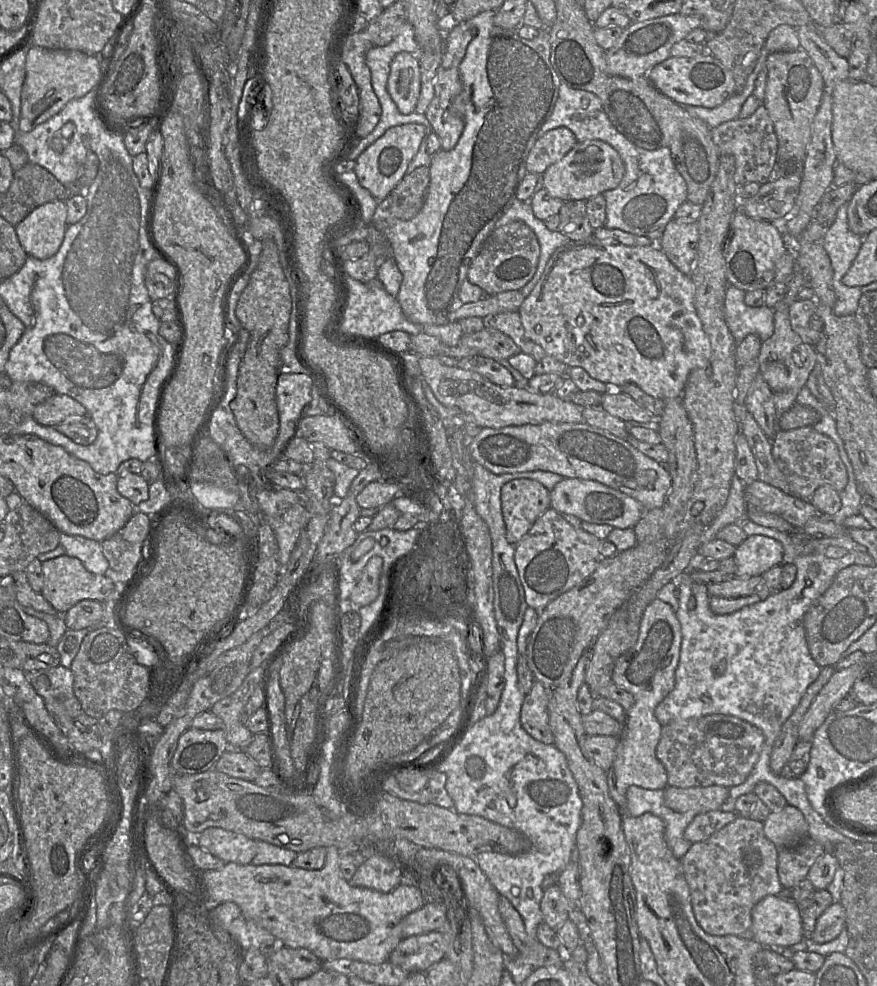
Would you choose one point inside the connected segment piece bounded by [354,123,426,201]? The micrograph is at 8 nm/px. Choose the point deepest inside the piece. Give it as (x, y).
(380, 168)

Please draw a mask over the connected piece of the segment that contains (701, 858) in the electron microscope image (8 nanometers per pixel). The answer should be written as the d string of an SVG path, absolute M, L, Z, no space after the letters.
M738 816L707 839L691 845L680 860L684 877L690 891L690 901L696 921L709 935L734 935L753 938L751 912L766 896L778 895L783 887L778 877L778 848L765 836L763 822Z

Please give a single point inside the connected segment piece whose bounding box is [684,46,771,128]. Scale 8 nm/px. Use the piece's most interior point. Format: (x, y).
(730, 108)

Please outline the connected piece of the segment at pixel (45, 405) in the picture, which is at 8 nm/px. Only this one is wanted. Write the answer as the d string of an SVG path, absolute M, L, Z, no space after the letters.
M55 394L37 405L32 417L43 426L56 426L70 416L86 415L86 408L64 394Z

